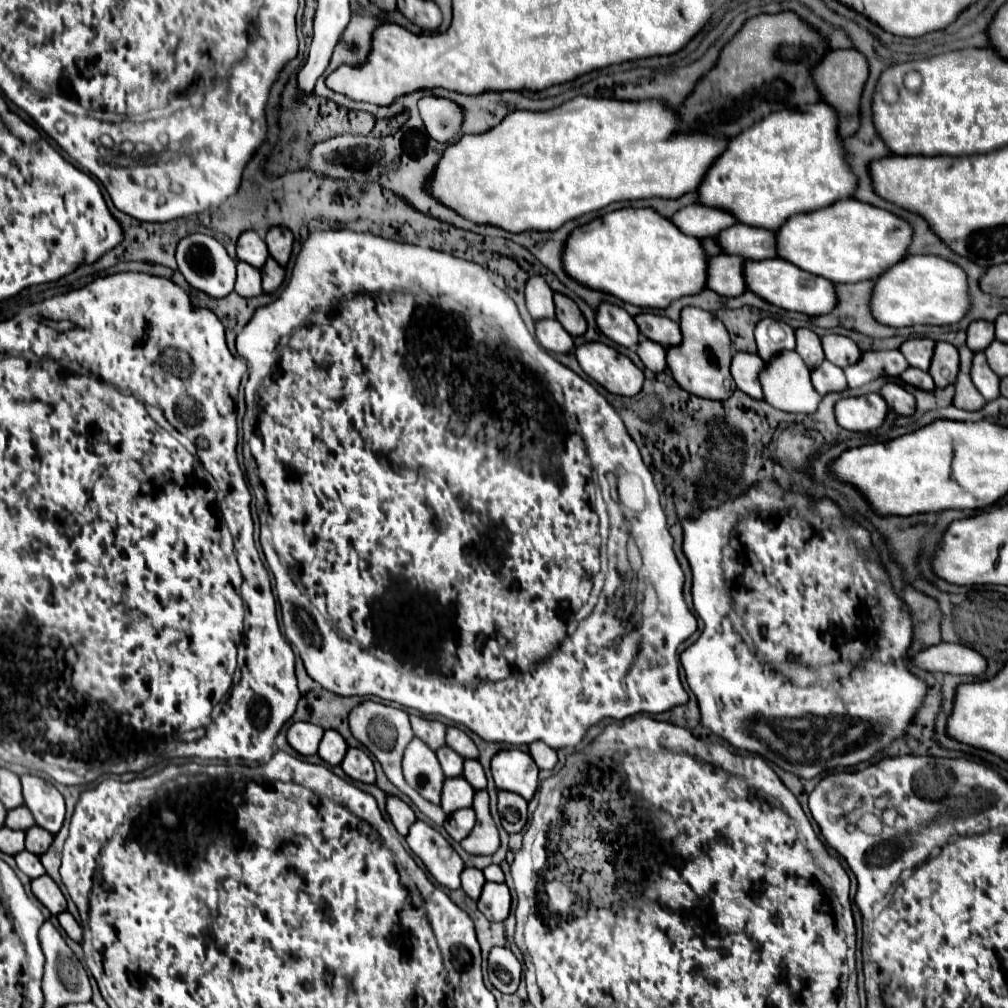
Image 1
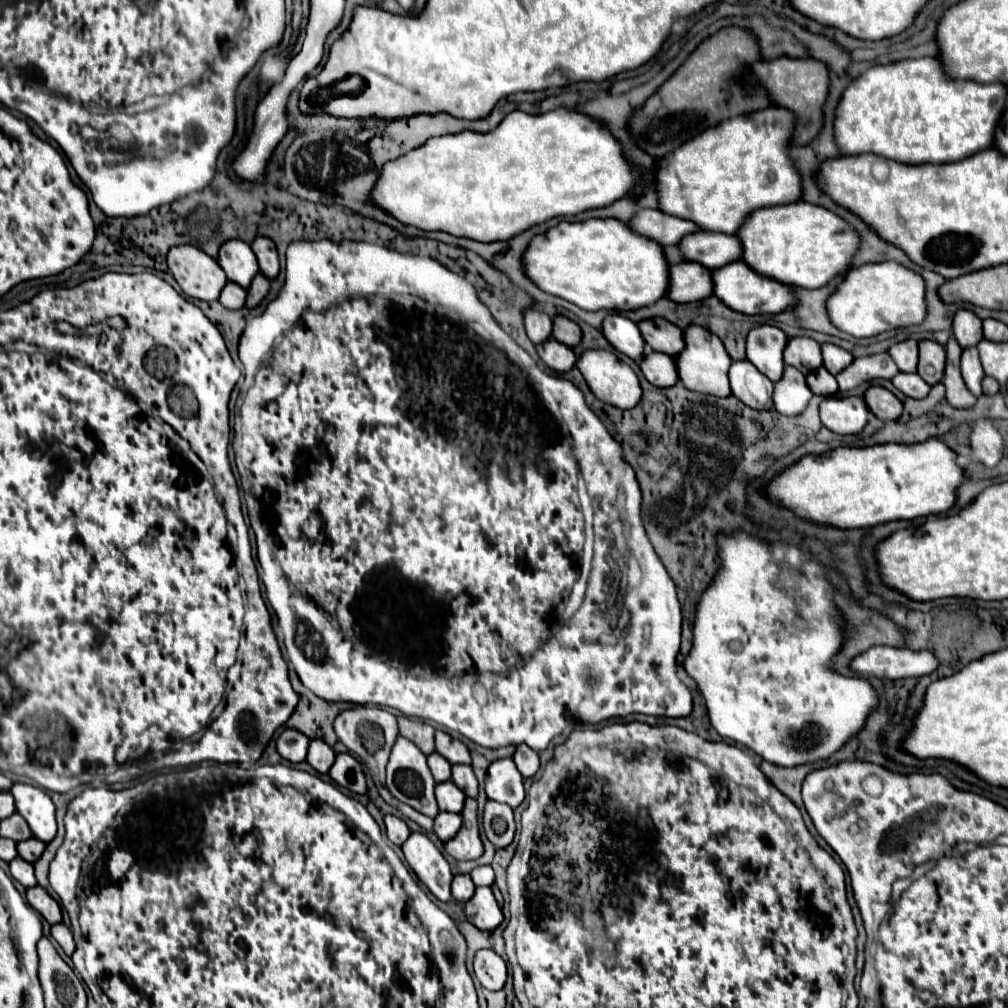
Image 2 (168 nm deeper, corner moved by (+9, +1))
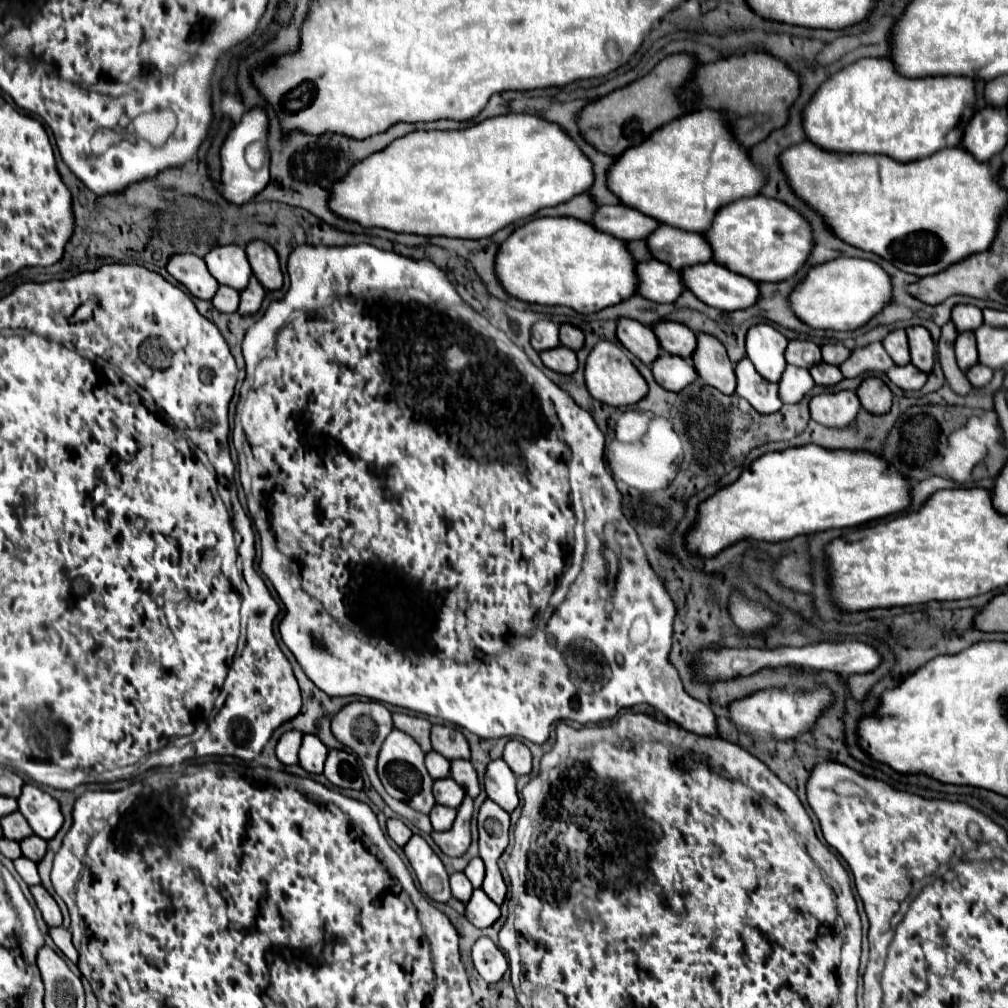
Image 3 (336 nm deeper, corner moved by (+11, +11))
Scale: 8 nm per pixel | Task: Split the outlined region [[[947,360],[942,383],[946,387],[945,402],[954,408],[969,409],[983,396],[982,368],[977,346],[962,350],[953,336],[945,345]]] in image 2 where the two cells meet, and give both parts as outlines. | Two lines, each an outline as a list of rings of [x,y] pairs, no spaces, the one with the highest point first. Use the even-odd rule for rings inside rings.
[[[953,336],[945,345],[947,360],[942,383],[946,387],[945,402],[954,408],[969,409],[977,402],[977,397],[970,393],[961,375],[962,348]]]
[[[977,346],[963,350],[961,356],[961,375],[964,384],[975,397],[983,396],[982,381],[984,369],[982,368]]]

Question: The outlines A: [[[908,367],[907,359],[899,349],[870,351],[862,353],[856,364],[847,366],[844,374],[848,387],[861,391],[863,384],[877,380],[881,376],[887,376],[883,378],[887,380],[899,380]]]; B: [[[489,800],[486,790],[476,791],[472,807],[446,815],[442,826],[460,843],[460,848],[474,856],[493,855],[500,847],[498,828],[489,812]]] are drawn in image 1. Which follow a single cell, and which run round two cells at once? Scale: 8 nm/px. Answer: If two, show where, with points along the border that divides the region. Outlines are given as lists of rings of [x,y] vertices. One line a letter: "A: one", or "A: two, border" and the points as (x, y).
A: one
B: two, border (472, 806), (475, 816), (474, 826), (460, 843)

